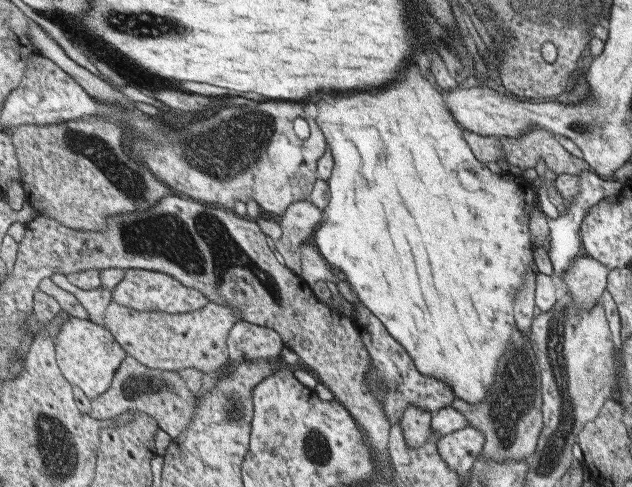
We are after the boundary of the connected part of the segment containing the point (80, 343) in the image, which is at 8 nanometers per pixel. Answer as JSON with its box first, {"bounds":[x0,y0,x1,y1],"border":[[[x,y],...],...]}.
{"bounds":[56,316,128,399],"border":[[[70,316],[67,322],[61,326],[56,340],[56,352],[64,376],[73,385],[78,386],[89,399],[97,398],[112,387],[113,380],[119,368],[123,367],[128,355],[127,351],[115,340],[114,334],[110,330],[104,328],[103,325],[90,321],[87,317],[79,319]]]}

